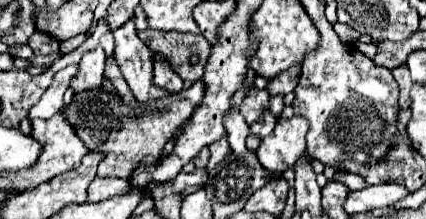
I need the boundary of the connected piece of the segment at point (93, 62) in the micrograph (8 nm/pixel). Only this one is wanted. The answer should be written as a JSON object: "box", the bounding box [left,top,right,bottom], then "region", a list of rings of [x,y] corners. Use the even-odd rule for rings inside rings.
{"box":[71,46,105,92],"region":[[[95,46],[93,50],[85,52],[79,66],[77,76],[71,78],[73,92],[83,92],[85,88],[97,88],[103,82],[103,66],[105,66],[105,52],[101,46]]]}

